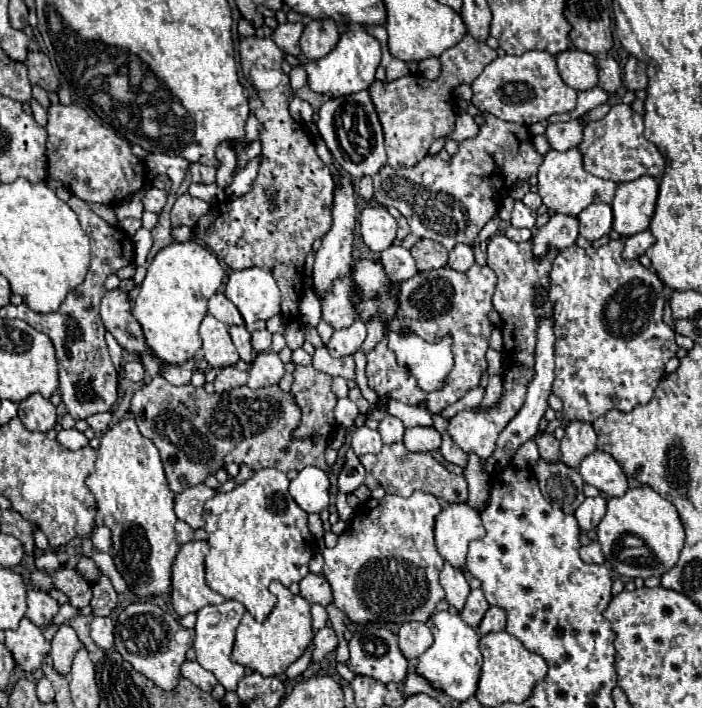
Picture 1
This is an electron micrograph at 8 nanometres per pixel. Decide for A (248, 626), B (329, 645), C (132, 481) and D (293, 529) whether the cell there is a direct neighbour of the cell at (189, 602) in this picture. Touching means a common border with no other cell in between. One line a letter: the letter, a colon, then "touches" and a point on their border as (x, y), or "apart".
A: apart
B: apart
C: touches (171, 569)
D: touches (205, 577)

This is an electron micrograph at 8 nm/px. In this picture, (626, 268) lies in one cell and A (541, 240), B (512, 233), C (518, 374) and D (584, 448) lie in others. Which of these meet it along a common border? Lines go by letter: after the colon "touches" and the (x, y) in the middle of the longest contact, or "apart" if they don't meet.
A: touches (568, 246)
B: apart
C: touches (551, 267)
D: touches (579, 420)

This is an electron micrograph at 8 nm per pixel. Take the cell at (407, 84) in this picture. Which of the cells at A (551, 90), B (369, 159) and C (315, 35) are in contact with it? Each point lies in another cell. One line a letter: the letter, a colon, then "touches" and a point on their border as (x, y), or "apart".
A: touches (483, 69)
B: touches (380, 124)
C: apart

